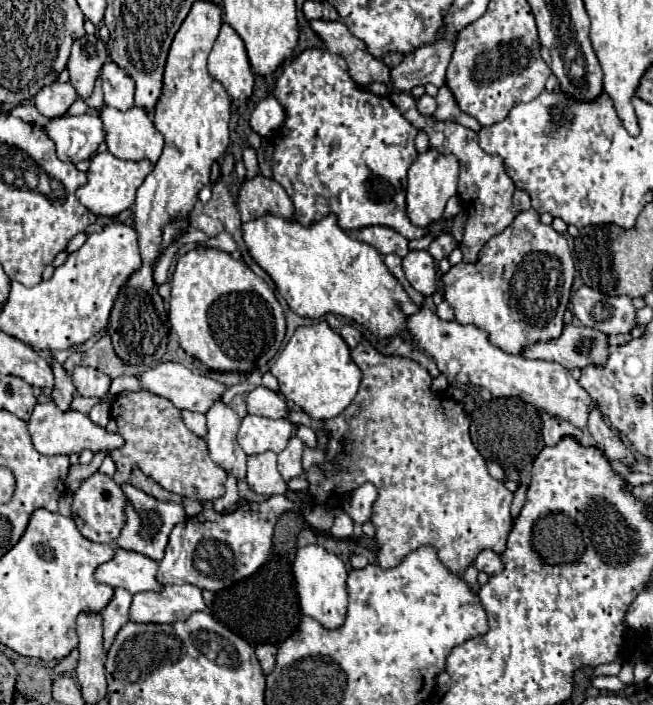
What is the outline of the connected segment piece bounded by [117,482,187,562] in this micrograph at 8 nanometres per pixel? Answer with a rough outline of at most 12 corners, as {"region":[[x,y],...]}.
{"region":[[133,484],[117,546],[153,560],[165,556],[181,504],[161,502]]}

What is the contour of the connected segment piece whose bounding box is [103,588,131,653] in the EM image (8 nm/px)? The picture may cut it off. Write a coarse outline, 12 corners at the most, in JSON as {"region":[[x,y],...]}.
{"region":[[117,588],[103,610],[103,650],[129,620],[131,594]]}

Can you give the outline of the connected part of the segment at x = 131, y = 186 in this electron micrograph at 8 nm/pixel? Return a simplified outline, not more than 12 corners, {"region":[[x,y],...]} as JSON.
{"region":[[91,158],[77,198],[95,216],[119,216],[151,174],[149,160]]}

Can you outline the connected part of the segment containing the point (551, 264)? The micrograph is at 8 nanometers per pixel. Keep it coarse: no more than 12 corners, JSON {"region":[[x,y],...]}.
{"region":[[519,212],[445,300],[507,354],[557,338],[569,244]]}

